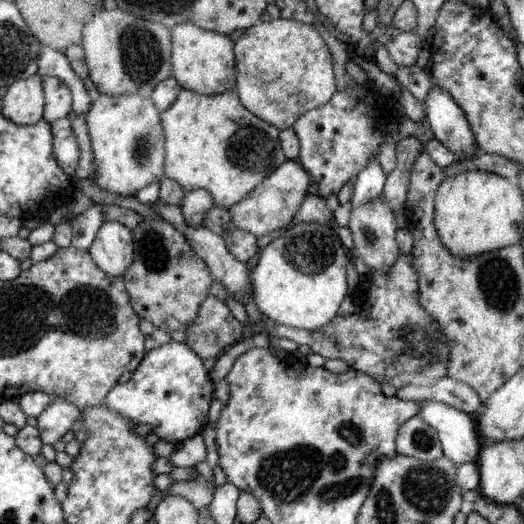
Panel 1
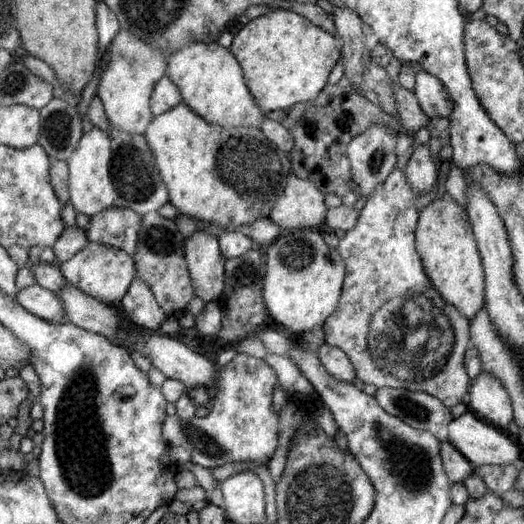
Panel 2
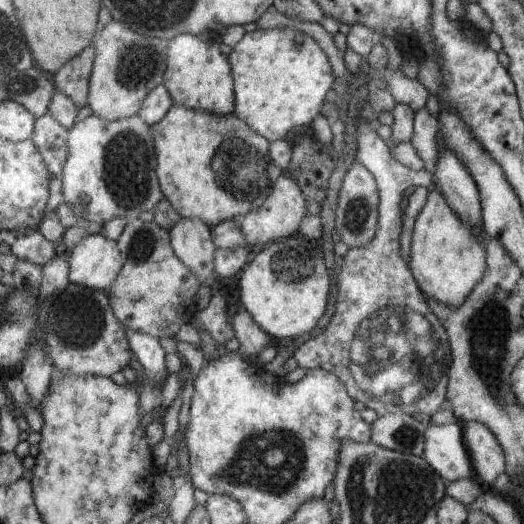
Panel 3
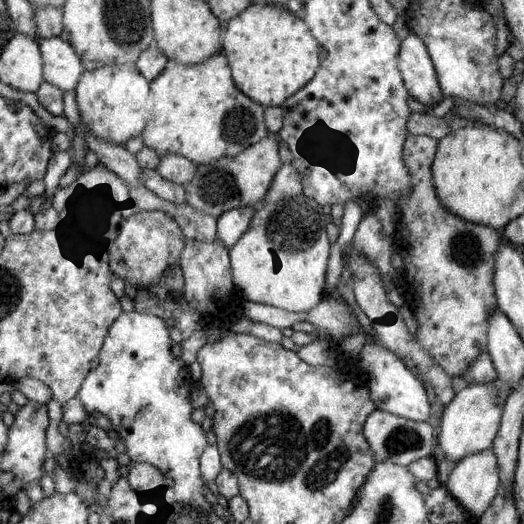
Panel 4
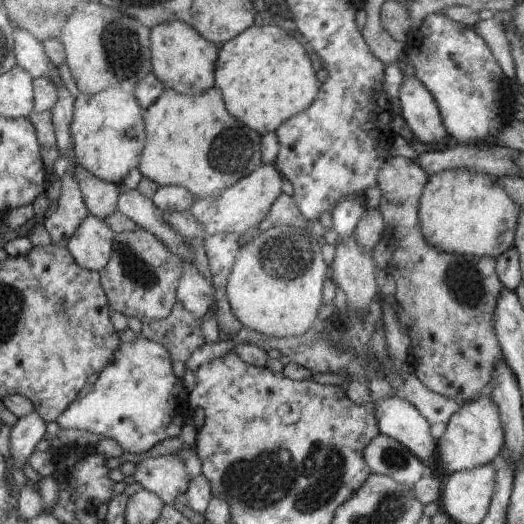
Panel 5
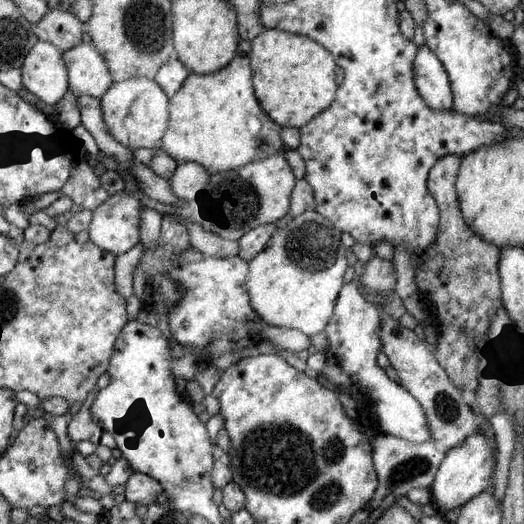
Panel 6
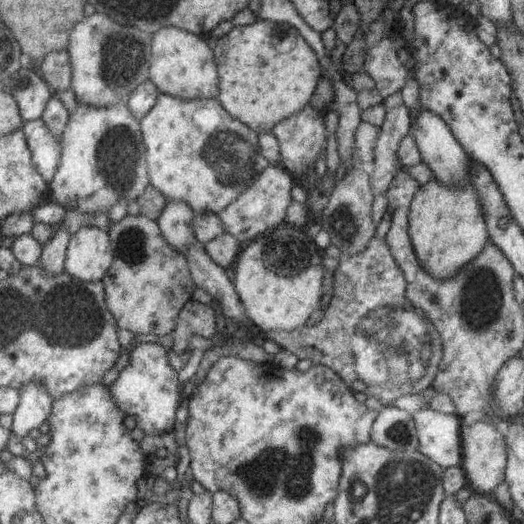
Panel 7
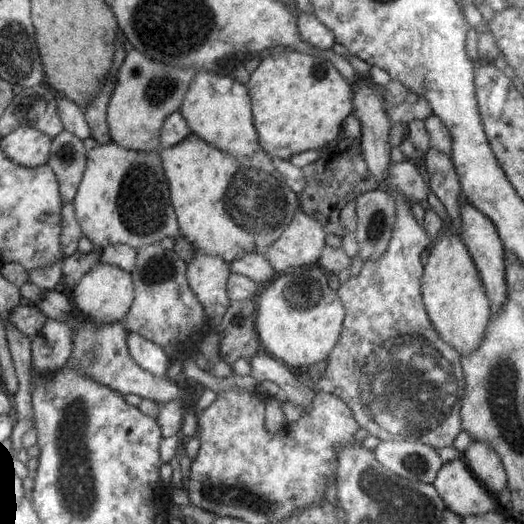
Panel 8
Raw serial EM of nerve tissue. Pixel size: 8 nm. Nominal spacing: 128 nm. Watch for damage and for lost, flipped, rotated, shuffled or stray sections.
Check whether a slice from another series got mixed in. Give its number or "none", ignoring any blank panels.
none

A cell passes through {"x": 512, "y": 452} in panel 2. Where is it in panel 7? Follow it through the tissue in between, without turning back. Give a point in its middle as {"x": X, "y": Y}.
{"x": 439, "y": 436}

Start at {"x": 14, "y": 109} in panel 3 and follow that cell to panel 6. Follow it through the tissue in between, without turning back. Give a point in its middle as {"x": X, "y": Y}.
{"x": 43, "y": 73}

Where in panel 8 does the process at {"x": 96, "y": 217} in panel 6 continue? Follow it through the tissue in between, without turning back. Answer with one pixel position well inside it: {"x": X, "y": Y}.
{"x": 106, "y": 294}

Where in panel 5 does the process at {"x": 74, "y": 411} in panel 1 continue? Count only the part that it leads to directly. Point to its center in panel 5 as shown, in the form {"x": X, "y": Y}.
{"x": 24, "y": 434}

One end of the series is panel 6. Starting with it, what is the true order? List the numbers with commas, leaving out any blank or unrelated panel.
6, 4, 5, 1, 7, 3, 8, 2

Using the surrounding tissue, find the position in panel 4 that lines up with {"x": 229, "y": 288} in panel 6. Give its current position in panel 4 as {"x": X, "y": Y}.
{"x": 215, "y": 268}

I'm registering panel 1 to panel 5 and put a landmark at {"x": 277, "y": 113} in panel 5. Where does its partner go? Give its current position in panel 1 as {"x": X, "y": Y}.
{"x": 293, "y": 106}

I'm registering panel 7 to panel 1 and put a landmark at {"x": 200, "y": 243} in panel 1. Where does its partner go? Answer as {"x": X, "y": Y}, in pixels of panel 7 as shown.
{"x": 175, "y": 244}

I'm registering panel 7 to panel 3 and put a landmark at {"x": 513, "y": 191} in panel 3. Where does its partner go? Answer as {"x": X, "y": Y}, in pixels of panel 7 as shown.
{"x": 507, "y": 179}

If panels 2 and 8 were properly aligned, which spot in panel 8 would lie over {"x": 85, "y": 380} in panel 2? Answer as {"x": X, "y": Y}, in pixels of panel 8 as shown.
{"x": 83, "y": 411}

